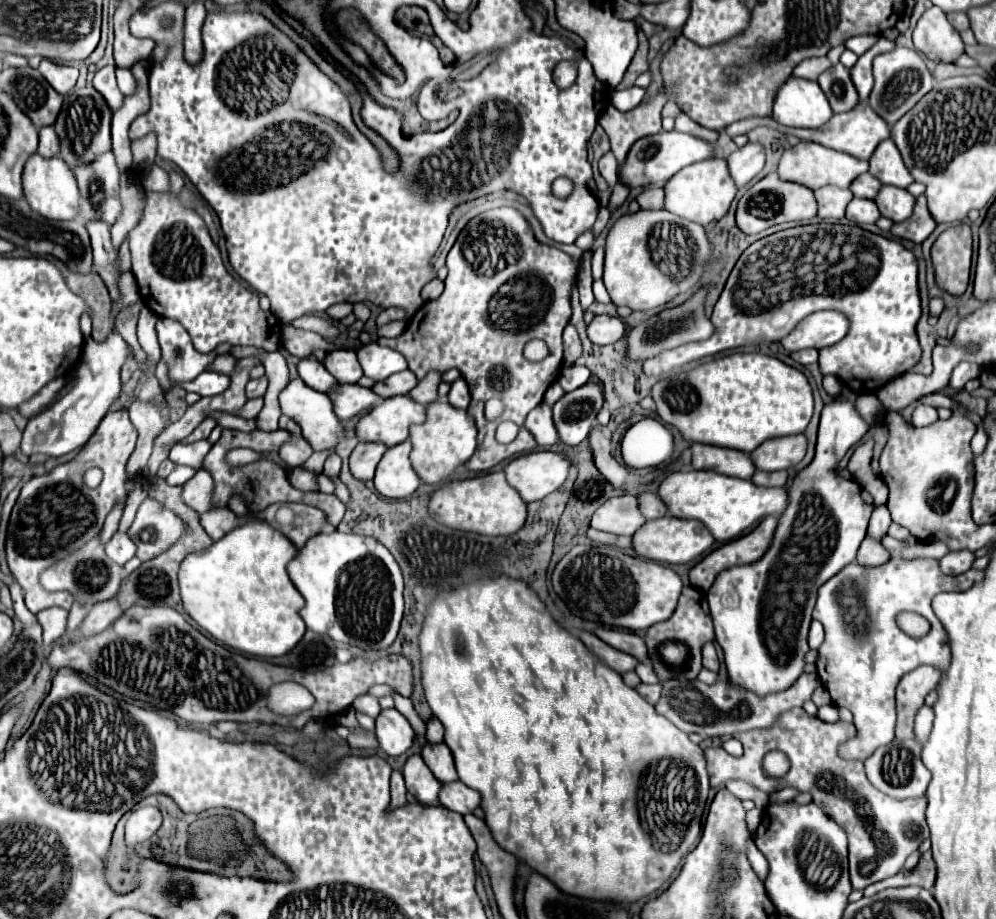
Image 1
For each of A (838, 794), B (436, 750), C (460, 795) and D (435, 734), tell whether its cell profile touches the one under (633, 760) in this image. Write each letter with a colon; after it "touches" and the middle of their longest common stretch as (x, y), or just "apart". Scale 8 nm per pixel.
A: touches (706, 768)
B: touches (453, 759)
C: touches (473, 789)
D: touches (442, 724)

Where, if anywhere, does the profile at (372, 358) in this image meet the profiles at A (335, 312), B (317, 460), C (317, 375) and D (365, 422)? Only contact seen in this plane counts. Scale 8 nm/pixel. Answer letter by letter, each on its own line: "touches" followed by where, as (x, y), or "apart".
A: apart
B: apart
C: apart
D: apart

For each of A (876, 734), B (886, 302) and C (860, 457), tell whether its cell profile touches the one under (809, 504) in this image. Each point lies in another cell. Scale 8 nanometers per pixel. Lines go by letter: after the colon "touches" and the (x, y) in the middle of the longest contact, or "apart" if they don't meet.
A: touches (825, 582)
B: touches (851, 389)
C: touches (856, 482)

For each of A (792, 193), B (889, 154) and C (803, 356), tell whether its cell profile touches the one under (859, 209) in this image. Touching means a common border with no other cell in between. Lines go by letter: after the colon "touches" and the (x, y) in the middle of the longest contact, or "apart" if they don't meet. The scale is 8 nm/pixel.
A: apart
B: apart
C: apart

